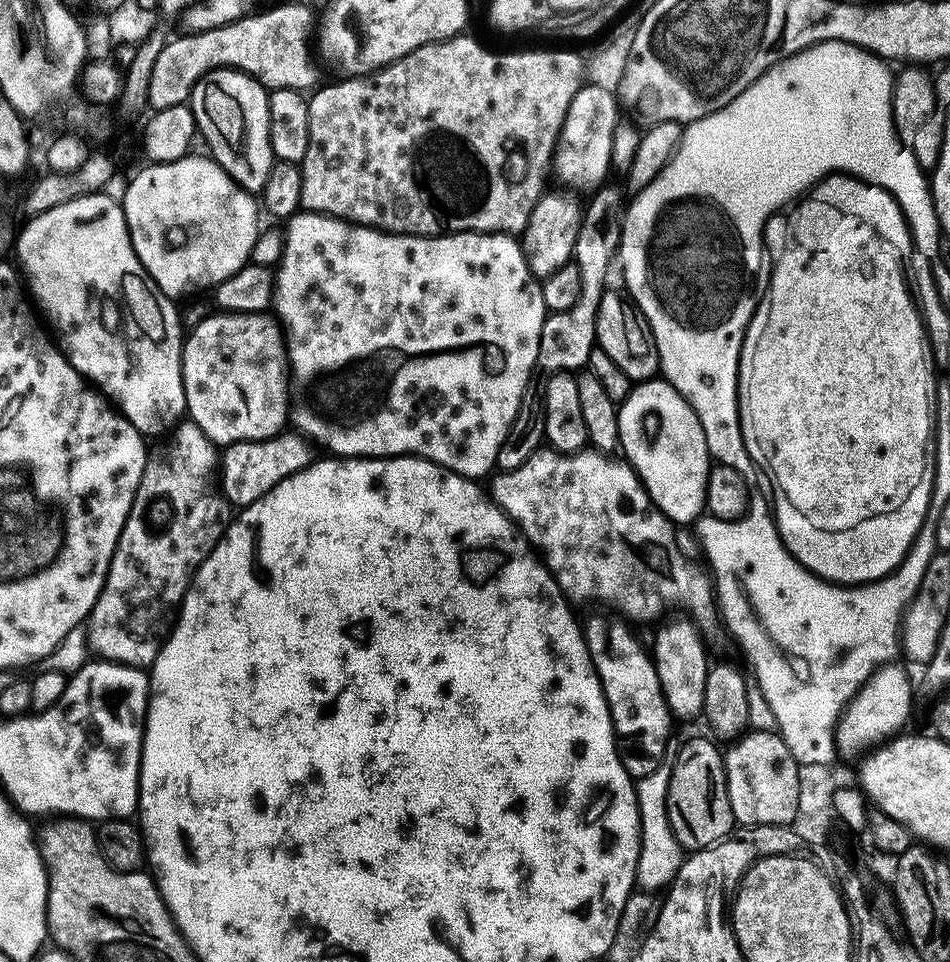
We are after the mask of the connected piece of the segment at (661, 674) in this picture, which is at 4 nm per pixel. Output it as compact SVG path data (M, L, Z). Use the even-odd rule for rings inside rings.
M690 622L668 624L656 636L656 645L650 648L652 664L658 674L658 682L662 686L662 694L668 703L668 711L677 721L692 720L704 711L706 698L706 678L710 667L710 659L704 653L705 641L696 626Z

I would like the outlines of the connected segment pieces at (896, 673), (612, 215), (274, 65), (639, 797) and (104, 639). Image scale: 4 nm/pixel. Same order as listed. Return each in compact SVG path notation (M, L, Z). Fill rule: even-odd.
M895 663L880 665L859 690L856 691L844 708L837 722L835 734L836 753L846 762L861 759L877 744L883 743L897 735L912 708L912 686L907 672Z
M609 186L599 189L591 197L588 208L583 209L580 229L576 245L572 251L574 262L582 274L582 290L578 302L570 310L554 312L544 317L542 326L542 338L538 346L538 358L536 359L536 372L541 377L555 376L558 372L571 373L572 368L584 368L588 363L596 342L596 311L600 305L600 297L606 289L603 279L606 275L606 266L617 253L620 246L621 217L618 209L621 207L621 197L616 197L616 192Z
M282 4L270 12L262 12L258 16L248 14L202 34L189 32L180 34L177 40L169 39L150 72L146 93L149 109L169 108L185 103L195 84L208 72L216 69L240 69L268 90L311 89L317 83L316 72L308 65L306 46L311 20L312 12L306 5Z
M662 762L658 770L654 770L654 774L646 774L641 780L635 781L636 805L640 815L640 853L636 867L636 883L648 894L659 893L659 888L667 889L686 859L685 849L680 847L678 838L674 838L666 806L671 773L672 764Z
M188 418L181 419L175 425L171 436L172 440L161 439L157 443L161 444L153 452L151 449L147 453L140 485L136 491L136 503L133 504L122 526L112 560L108 563L104 585L86 621L87 647L91 655L110 664L126 664L130 668L144 670L156 661L156 655L168 639L168 633L178 615L180 602L192 583L192 575L196 573L197 566L208 556L211 546L219 542L222 535L220 519L224 516L226 501L221 489L217 487L217 445L213 444L209 436ZM155 496L165 496L166 499L172 500L176 537L155 536L150 529L144 528L144 520L140 517L144 512L142 504L154 499Z

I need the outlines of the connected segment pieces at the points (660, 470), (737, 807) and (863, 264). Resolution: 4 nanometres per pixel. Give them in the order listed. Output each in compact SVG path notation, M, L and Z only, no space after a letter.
M653 378L637 383L619 408L616 428L620 431L620 444L624 447L623 459L632 465L636 475L644 483L653 505L677 526L691 525L701 519L706 508L708 475L712 473L714 461L708 452L706 430L702 430L702 422L698 422L698 414L692 409L688 399L667 380Z
M749 731L731 745L729 752L723 753L724 769L728 779L728 793L730 794L730 806L732 818L737 825L791 825L796 816L801 794L798 784L798 770L800 765L790 754L786 742L775 731L755 732Z
M818 174L811 175L799 186L799 192L776 204L772 211L766 210L764 223L760 226L756 304L752 304L752 313L749 313L748 320L744 320L741 331L744 340L742 384L748 389L742 392L740 425L750 458L763 473L765 471L772 475L775 482L772 488L772 512L785 548L804 568L821 579L851 586L880 580L892 572L912 547L928 515L932 489L928 486L916 487L924 480L924 463L930 460L928 438L932 426L930 398L934 392L934 368L928 355L928 333L917 301L910 291L905 265L896 259L884 239L874 237L868 228L853 219L853 215L826 206L826 200L820 196L822 184L824 182L818 182Z

